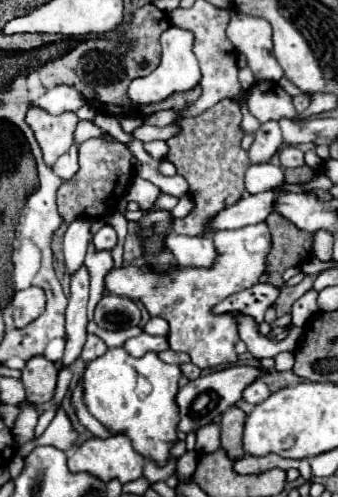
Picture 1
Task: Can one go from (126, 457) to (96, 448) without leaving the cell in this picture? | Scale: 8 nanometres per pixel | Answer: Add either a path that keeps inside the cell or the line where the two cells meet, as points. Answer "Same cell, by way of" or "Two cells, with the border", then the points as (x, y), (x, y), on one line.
Same cell, by way of (111, 457)

